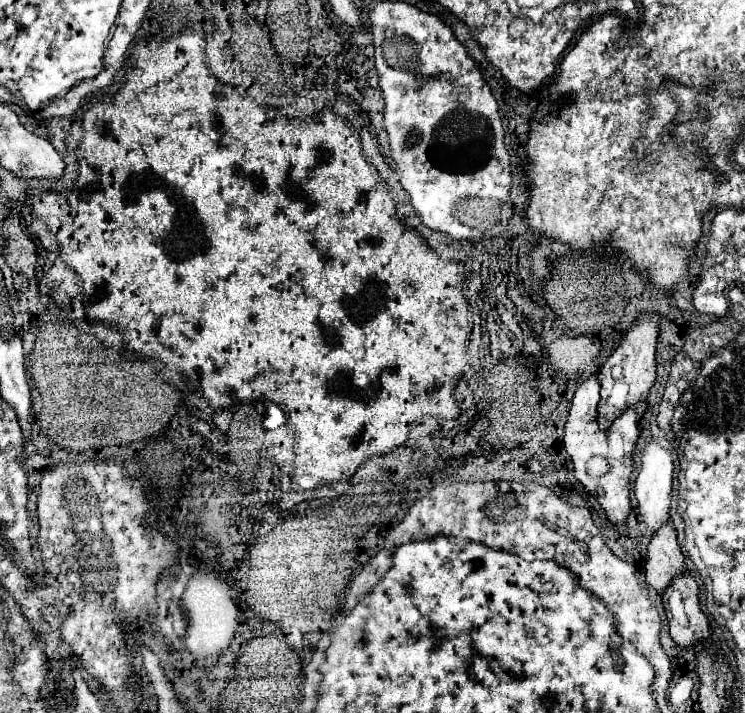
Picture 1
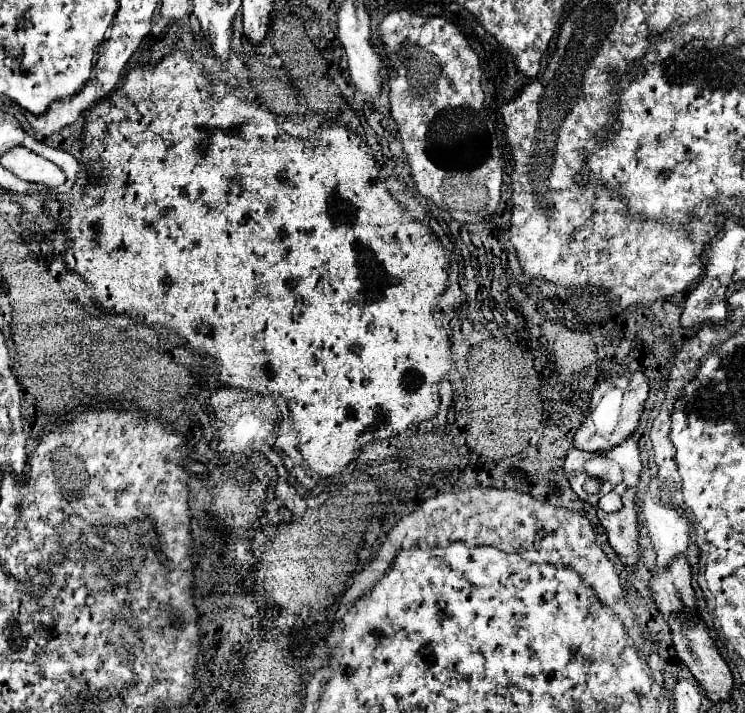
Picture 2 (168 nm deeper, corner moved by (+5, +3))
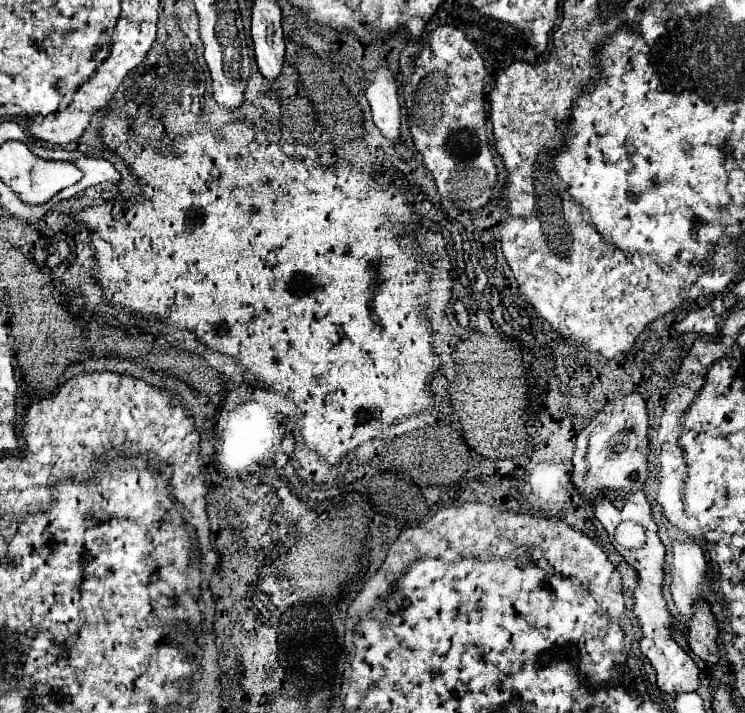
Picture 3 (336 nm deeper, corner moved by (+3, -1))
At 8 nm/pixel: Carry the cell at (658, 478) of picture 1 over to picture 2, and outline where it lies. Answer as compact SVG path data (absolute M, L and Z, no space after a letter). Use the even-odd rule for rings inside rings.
M644 487L642 491L640 519L658 555L658 565L666 565L678 553L686 553L688 549L688 521L670 505L660 503L652 489Z

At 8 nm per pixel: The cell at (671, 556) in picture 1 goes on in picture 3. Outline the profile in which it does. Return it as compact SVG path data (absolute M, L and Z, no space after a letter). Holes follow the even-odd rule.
M708 603L696 605L694 617L686 623L686 631L688 631L688 641L690 641L692 653L698 655L700 659L704 659L708 665L716 665L720 661L718 645L716 645L718 623L716 623Z

